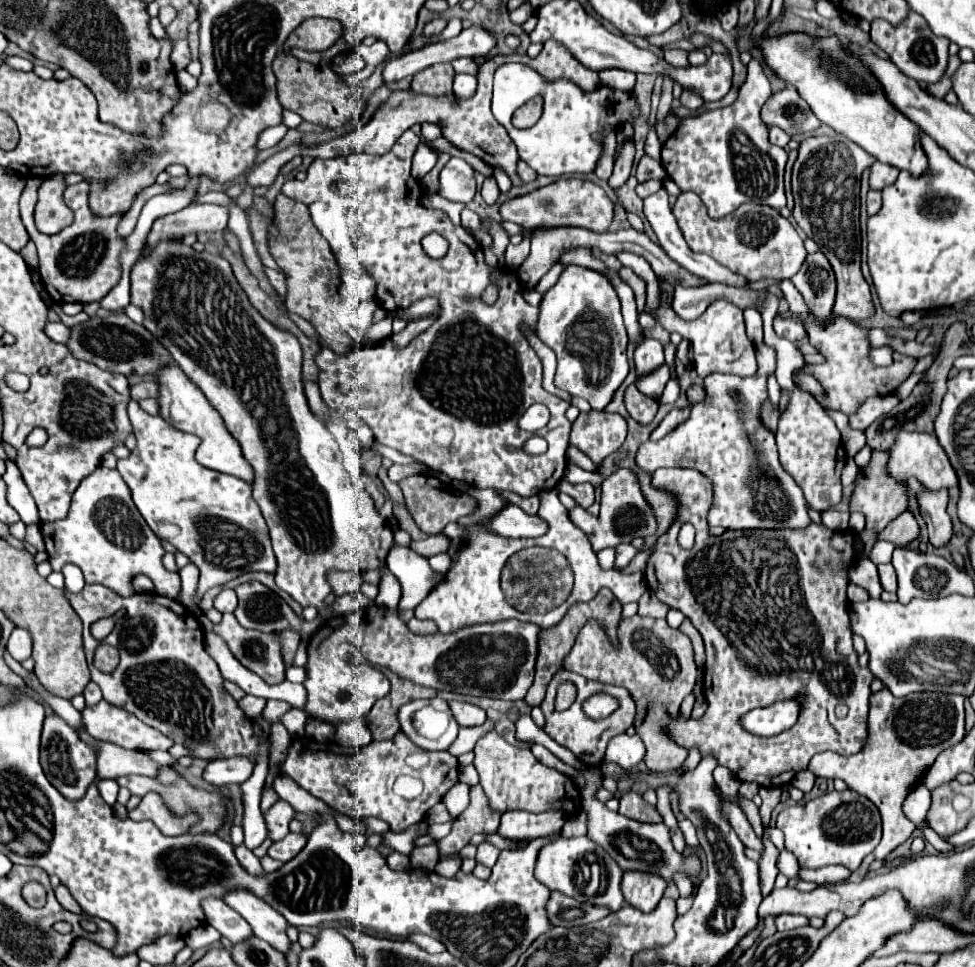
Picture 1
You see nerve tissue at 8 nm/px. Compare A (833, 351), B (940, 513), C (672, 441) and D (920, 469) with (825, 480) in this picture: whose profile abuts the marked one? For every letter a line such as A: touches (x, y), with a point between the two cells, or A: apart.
A: touches (818, 400)
B: apart
C: touches (787, 471)
D: apart

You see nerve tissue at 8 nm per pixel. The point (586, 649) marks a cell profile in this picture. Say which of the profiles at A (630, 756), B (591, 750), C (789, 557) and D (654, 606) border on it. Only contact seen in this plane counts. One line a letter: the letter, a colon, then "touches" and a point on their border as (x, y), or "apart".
A: touches (643, 744)
B: touches (609, 684)
C: touches (669, 737)
D: touches (650, 616)

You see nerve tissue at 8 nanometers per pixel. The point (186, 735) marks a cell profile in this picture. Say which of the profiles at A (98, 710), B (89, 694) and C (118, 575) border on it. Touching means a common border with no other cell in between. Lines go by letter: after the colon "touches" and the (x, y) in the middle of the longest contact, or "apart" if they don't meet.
A: touches (140, 720)
B: touches (98, 687)
C: touches (110, 590)

